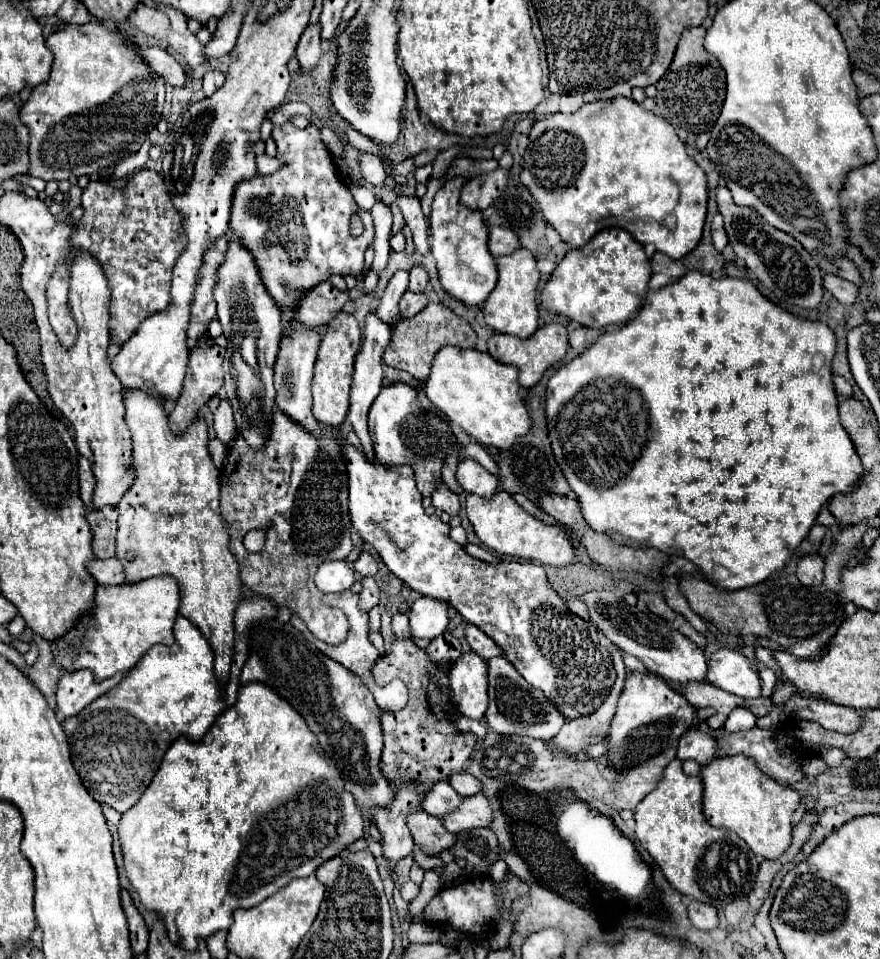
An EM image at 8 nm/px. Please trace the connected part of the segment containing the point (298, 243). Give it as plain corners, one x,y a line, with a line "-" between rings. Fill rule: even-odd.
292,124
274,126
272,138
278,144
278,158
284,162
284,168
272,176
254,176
252,180
244,180
238,184
234,194
230,230
242,240
242,244
256,256
260,276
264,286
286,314
292,316
292,308
296,300
314,284
326,280
330,274
360,274
364,268
364,252
372,240
374,226
370,212
362,210
352,198
350,190
340,180
336,166
330,158
330,150
322,144
318,126
310,124
306,128
296,128
-
352,216
362,220
362,234
352,234

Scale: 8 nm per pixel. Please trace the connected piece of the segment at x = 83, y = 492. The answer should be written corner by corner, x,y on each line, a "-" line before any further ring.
80,456
78,460
78,480
80,480
80,500
90,506
90,498
92,498
92,490
94,490
94,476
90,470
90,462

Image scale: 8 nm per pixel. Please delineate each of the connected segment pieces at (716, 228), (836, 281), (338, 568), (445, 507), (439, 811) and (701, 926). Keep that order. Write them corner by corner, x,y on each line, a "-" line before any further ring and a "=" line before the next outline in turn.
720,216
718,220
712,222
712,240
714,240
714,246
718,252
724,250
724,246
728,244
728,238
726,238
726,232
724,232
724,226
720,224
=
826,272
826,274
824,274
824,288
826,288
828,292
832,292
832,296
834,296
838,302
842,302
842,304
854,304
856,294
858,294
856,284
840,278
840,276
834,274
834,272
=
344,560
324,562
324,564
320,564
320,568
314,576
314,582
316,582
318,590
324,594
344,592
354,582
354,570
=
438,480
434,494
432,494
432,506
442,510
442,512
448,512
450,516
456,516
458,510
460,510
458,494
454,494
442,480
=
446,780
436,782
422,800
422,810
426,810
432,816
442,818
444,814
448,814
452,808
456,808
460,804
460,796
452,790
452,786
=
692,900
688,906
688,918
698,930
714,930
718,928
718,914
714,906

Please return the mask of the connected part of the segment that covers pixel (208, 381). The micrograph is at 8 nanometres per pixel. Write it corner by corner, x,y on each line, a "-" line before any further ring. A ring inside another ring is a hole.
200,336
200,340
196,342
196,348
190,350
188,370
186,370
186,378
184,378
184,390
182,390
178,402
176,402
176,408
170,414
170,428
174,432
184,432
188,428
188,424
192,422
192,418
198,414
200,406
204,402
208,402
212,396
216,396
216,392
222,388
222,384
224,384
222,358
225,353
226,348
220,349
216,344
208,344
208,340
204,336

